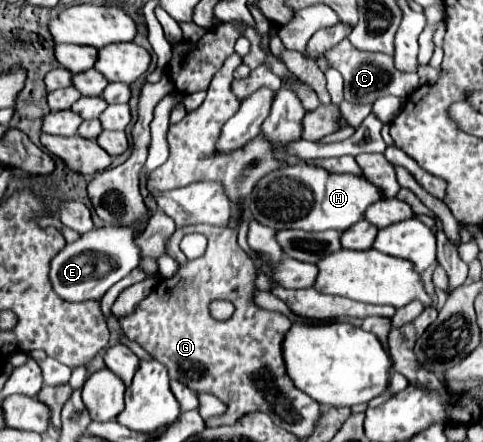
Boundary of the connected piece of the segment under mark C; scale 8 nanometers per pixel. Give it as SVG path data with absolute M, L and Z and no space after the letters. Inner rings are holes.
M344 38L338 46L326 52L328 62L332 68L336 68L344 78L344 98L356 104L368 104L378 100L380 96L392 94L400 98L408 98L420 84L416 72L402 72L394 66L394 58L390 54L378 54L378 52L364 52L354 46L350 46L350 40Z

